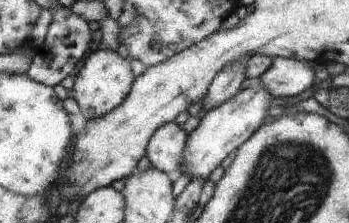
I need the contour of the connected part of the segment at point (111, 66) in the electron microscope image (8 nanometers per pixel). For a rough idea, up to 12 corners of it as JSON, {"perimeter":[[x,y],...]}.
{"perimeter":[[116,51],[90,54],[68,85],[87,121],[129,98],[136,81]]}

